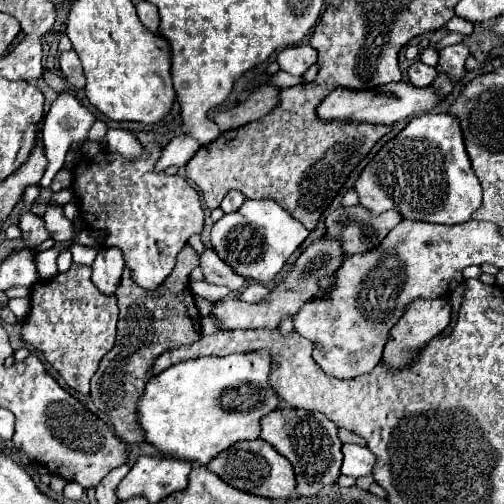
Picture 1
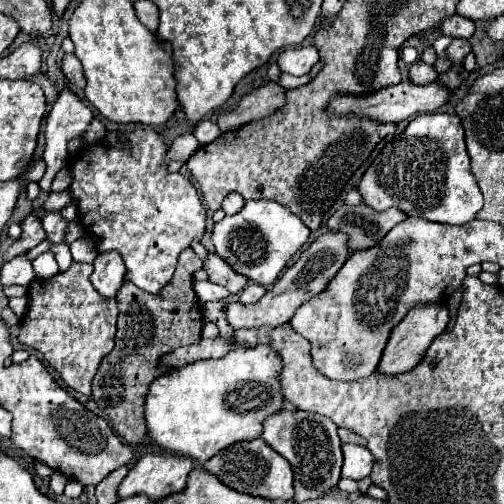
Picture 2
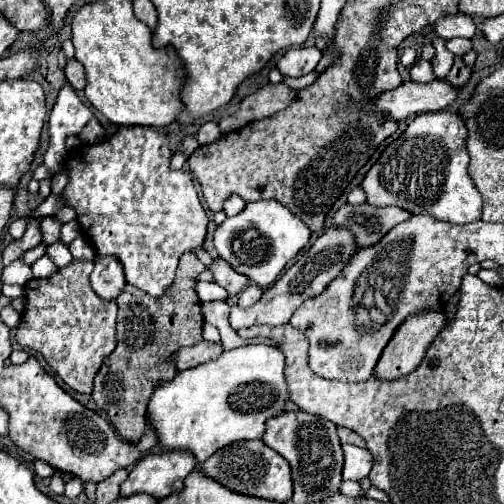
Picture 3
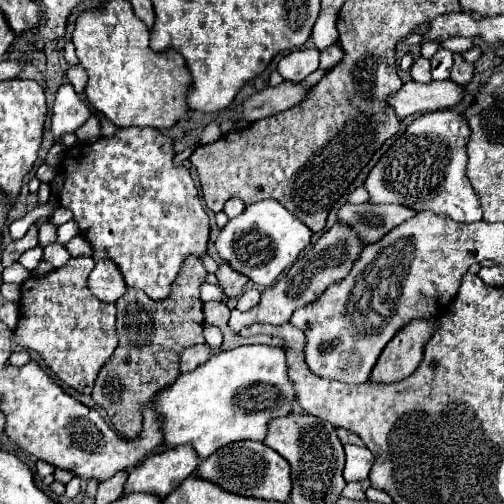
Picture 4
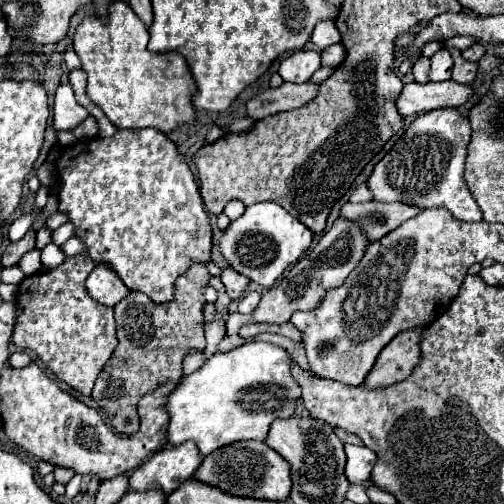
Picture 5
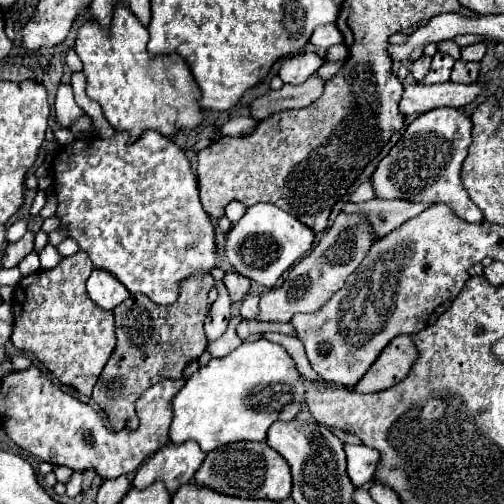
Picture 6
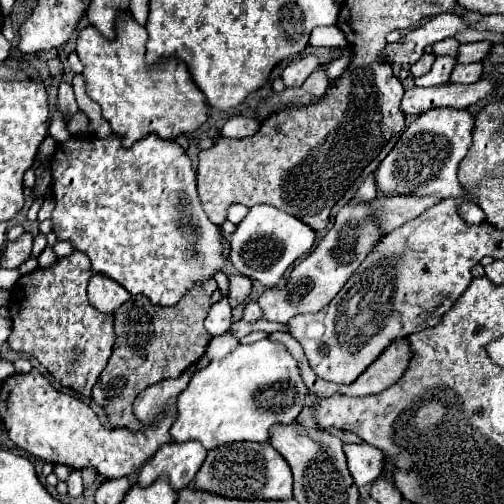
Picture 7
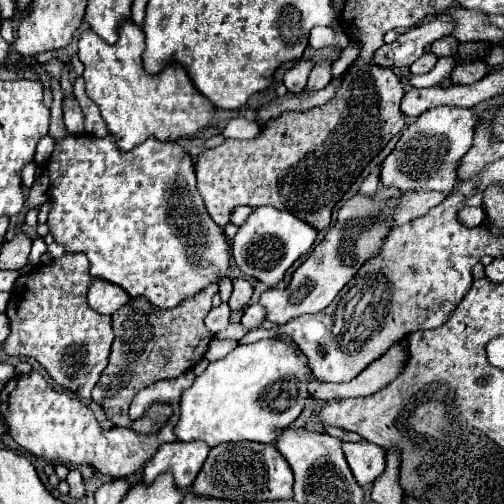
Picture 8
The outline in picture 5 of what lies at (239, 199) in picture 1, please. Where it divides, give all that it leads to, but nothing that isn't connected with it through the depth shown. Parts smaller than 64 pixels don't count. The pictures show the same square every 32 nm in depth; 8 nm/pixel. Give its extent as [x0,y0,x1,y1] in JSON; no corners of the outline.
[224,200,246,220]

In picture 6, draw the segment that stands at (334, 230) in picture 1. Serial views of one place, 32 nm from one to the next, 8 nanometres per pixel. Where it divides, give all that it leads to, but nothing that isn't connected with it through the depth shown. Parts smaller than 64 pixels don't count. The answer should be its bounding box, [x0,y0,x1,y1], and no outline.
[344,200,428,238]

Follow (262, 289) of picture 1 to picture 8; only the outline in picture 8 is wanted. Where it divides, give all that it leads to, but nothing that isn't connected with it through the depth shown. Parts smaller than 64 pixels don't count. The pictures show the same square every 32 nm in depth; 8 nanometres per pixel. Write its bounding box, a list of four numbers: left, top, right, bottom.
[242,304,264,330]

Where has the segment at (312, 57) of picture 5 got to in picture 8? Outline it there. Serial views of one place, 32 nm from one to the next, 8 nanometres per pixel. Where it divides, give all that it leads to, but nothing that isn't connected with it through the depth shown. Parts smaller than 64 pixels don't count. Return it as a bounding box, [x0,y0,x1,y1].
[284,60,314,92]

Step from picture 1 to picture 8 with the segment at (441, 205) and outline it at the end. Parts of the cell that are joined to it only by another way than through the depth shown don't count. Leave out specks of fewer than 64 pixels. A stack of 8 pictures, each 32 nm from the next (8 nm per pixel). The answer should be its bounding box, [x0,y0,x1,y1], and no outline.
[380,106,486,228]

